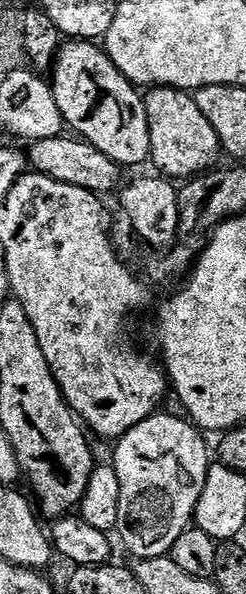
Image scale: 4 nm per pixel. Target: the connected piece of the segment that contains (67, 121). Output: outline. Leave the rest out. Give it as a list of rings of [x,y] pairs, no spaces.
[[[85,40],[63,43],[54,60],[52,76],[54,76],[52,87],[56,106],[60,106],[65,127],[71,133],[77,134],[83,141],[95,147],[100,154],[114,160],[119,166],[142,164],[150,160],[150,131],[143,93],[131,84],[128,78],[124,78],[120,70],[116,70],[108,54],[97,43]]]

